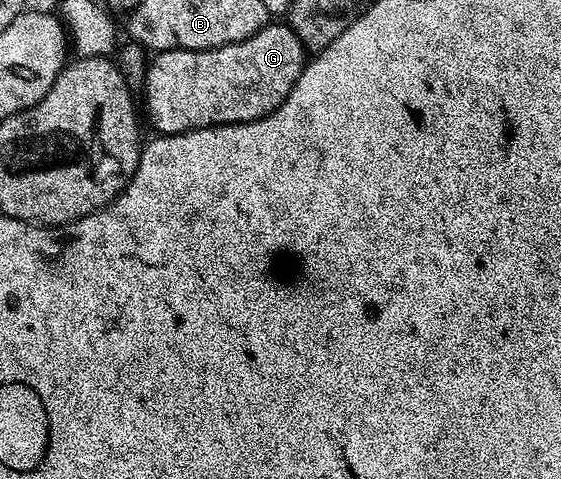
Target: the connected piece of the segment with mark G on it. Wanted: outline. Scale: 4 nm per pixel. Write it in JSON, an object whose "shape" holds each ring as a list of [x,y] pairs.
{"shape":[[[268,24],[263,26],[253,36],[249,36],[240,42],[234,42],[228,46],[222,46],[216,50],[160,50],[150,59],[149,67],[146,69],[145,87],[147,86],[147,114],[151,117],[151,122],[156,126],[160,135],[184,134],[190,130],[200,130],[206,126],[232,126],[234,122],[252,122],[258,118],[264,118],[273,113],[274,110],[293,92],[297,80],[301,76],[304,66],[309,61],[308,51],[305,49],[303,41],[297,36],[297,32],[291,30],[290,25],[274,26]]]}

